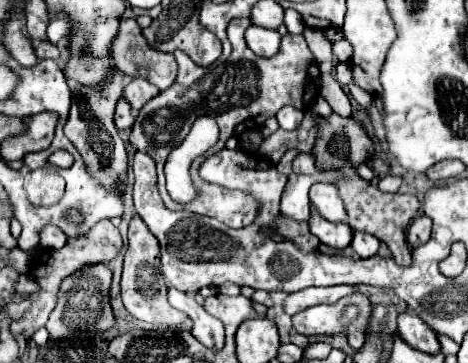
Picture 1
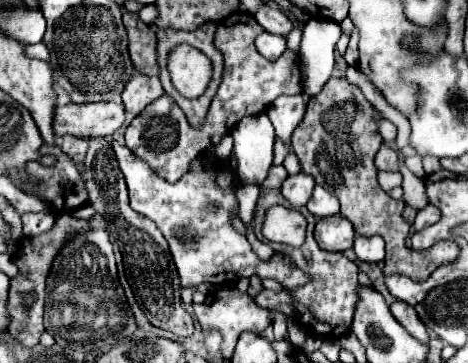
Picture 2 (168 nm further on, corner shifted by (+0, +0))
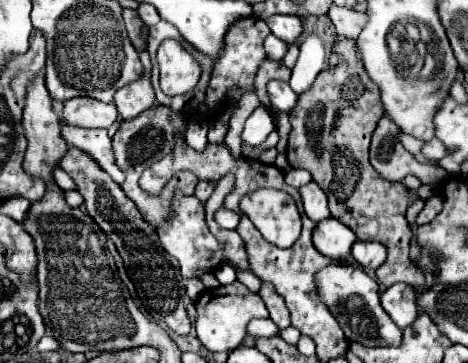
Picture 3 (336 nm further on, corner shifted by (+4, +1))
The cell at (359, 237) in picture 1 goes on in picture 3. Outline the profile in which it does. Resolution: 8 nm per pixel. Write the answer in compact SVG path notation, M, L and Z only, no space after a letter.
M355 240L351 256L355 258L357 264L361 264L363 268L373 268L377 270L383 262L385 262L385 248L379 242L363 242L363 240Z

